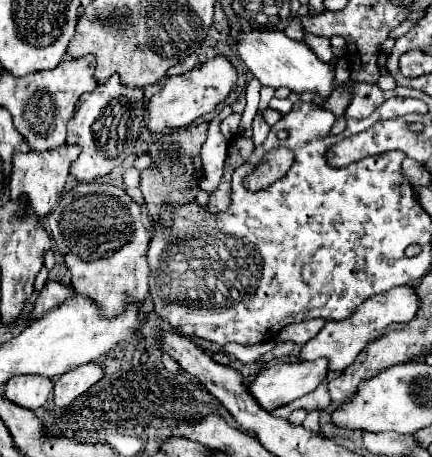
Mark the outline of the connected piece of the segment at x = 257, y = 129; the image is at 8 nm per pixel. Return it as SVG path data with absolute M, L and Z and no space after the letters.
M257 112L253 118L253 142L255 142L255 146L263 144L263 140L267 138L267 132L269 132L269 126L263 120L263 116Z

